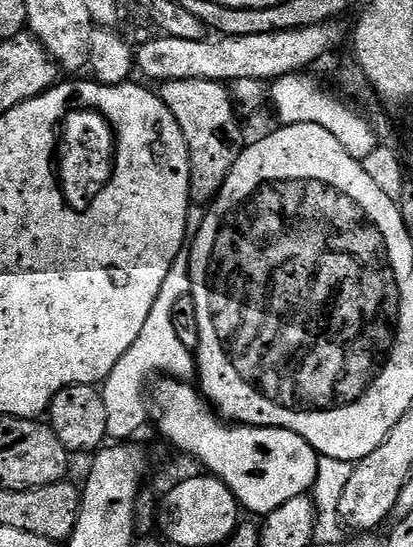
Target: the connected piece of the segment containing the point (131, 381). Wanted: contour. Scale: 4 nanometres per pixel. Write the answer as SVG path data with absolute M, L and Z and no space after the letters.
M186 248L181 250L175 264L168 272L142 331L102 383L100 391L103 404L106 405L108 439L115 442L128 441L132 439L129 437L135 435L146 424L148 416L150 419L151 404L147 386L151 378L162 376L189 382L196 377L194 353L183 342L174 320L175 306L184 297L186 299L191 291L190 249Z

